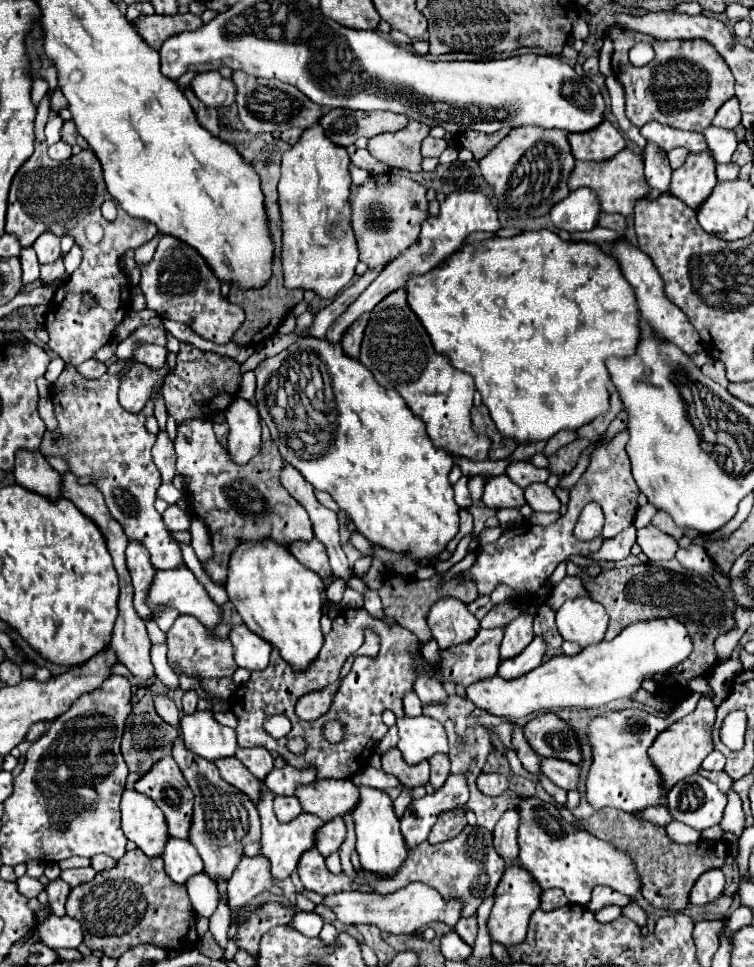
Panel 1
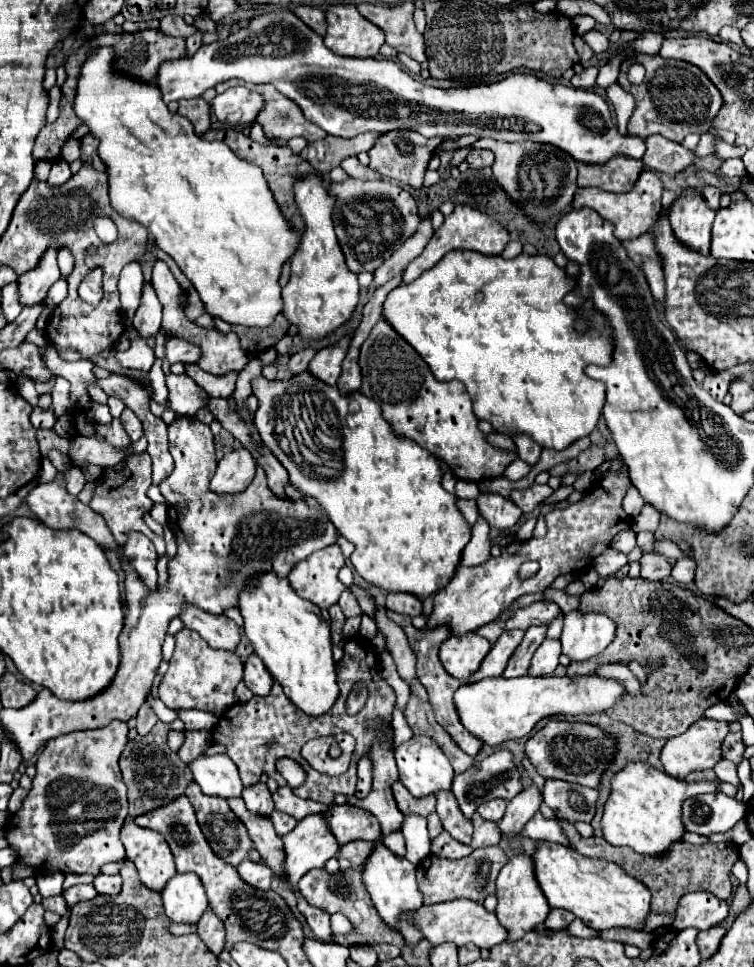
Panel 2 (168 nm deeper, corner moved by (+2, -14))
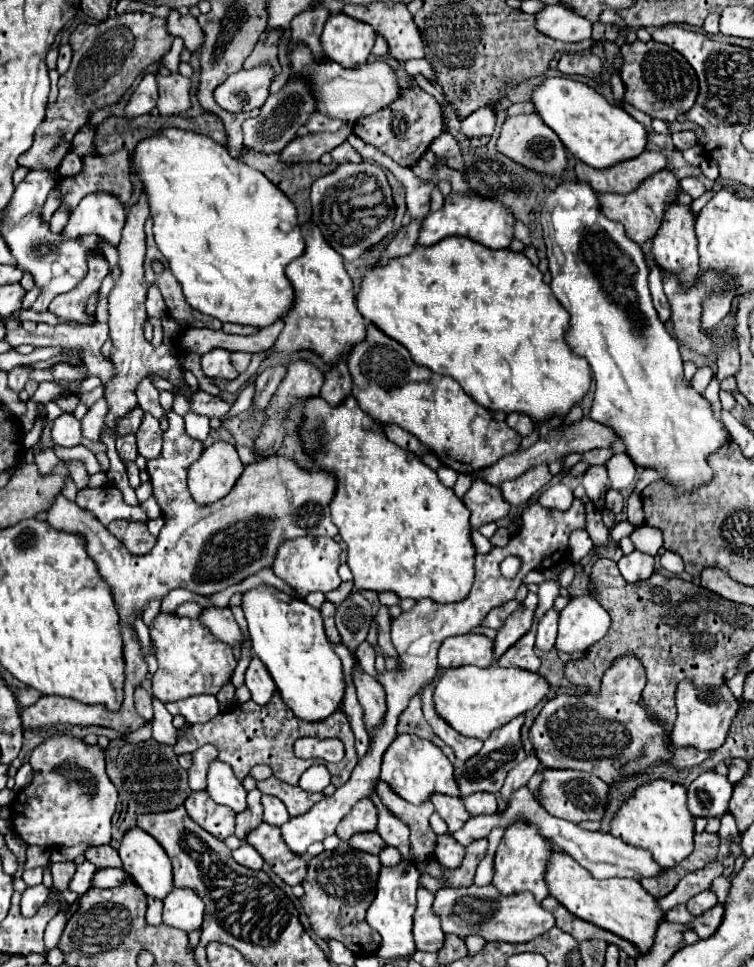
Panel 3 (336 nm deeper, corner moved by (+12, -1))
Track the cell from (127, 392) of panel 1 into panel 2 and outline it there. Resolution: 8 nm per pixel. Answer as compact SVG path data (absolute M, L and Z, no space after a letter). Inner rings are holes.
M125 408L125 410L123 410L123 414L121 414L121 424L123 424L125 432L129 434L131 442L137 442L137 440L143 436L141 420L139 420L139 418L129 410L129 408Z

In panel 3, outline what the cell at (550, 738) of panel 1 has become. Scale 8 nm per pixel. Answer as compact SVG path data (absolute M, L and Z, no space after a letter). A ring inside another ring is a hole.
M621 657L617 659L603 675L601 693L585 693L585 695L557 695L545 703L537 719L529 729L529 739L533 743L537 759L549 769L577 769L585 773L593 773L601 777L605 783L611 783L627 773L641 773L649 765L657 761L671 761L673 765L685 769L703 763L709 753L697 751L693 747L671 747L667 743L665 729L657 721L649 717L645 707L639 705L641 691L645 687L645 671L635 657Z

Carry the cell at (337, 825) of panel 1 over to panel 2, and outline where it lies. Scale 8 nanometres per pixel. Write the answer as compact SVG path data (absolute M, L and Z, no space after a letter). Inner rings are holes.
M365 840L349 842L349 844L341 846L339 858L349 858L349 862L353 866L363 866L367 862L367 858L371 856L373 848L375 848L375 842L365 842Z

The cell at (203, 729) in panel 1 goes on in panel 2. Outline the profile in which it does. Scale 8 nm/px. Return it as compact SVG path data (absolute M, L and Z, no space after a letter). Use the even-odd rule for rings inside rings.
M227 754L199 756L189 764L189 768L193 772L195 782L207 796L229 800L229 798L239 798L243 792L239 770Z

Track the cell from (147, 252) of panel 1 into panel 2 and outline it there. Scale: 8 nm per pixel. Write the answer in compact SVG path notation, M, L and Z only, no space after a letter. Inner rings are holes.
M149 284L143 286L141 306L135 312L133 326L143 338L155 336L159 332L159 328L161 328L161 302L157 300L157 296L155 296L155 292L153 292L153 288Z

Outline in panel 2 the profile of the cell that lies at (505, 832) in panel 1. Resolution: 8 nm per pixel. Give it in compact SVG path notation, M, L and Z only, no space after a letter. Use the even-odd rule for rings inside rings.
M535 784L519 792L511 802L507 802L507 812L499 822L499 830L505 838L515 838L517 832L529 822L529 818L539 810L543 796Z

